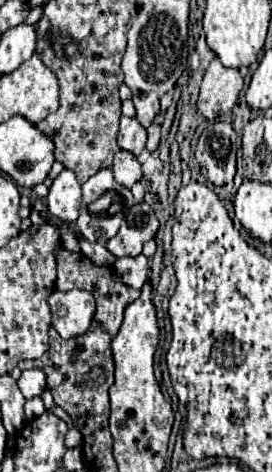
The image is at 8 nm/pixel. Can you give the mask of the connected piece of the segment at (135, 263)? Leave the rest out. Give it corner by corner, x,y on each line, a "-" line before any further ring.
145,255
117,259
115,271
121,275
121,281
133,289
141,289
149,279
149,263

